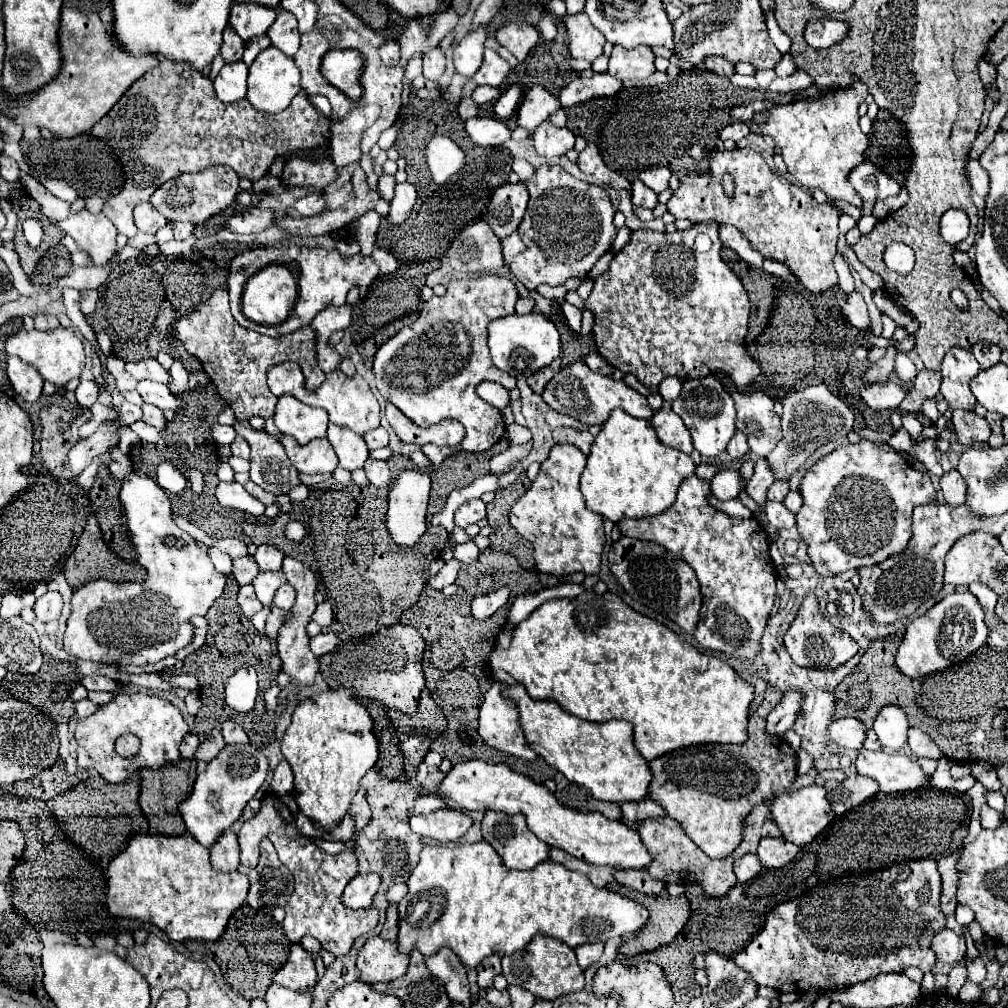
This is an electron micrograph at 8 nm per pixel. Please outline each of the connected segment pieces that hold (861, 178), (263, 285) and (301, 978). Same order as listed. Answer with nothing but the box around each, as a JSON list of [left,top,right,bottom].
[[849,161,901,203],[243,267,297,325],[273,945,317,991]]

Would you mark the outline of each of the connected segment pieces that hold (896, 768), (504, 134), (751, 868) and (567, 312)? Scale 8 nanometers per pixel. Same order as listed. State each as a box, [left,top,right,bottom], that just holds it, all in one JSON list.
[[855,749,929,793],[465,117,511,147],[735,853,761,883],[561,301,581,333]]

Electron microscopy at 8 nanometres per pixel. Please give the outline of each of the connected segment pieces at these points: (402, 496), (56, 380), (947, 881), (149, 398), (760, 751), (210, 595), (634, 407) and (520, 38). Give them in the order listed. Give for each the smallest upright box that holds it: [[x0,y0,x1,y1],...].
[[387,471,429,545],[5,329,86,389],[937,853,957,915],[137,381,185,413],[649,715,795,859],[63,469,227,665],[543,361,653,425],[495,21,539,63]]

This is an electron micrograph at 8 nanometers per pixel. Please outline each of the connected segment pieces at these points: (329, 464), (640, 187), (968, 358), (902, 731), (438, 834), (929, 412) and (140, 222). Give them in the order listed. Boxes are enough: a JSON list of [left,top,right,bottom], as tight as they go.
[[279,435,339,475],[631,179,657,209],[941,347,981,419],[873,705,907,749],[409,811,473,843],[921,399,939,423],[135,201,167,233]]

